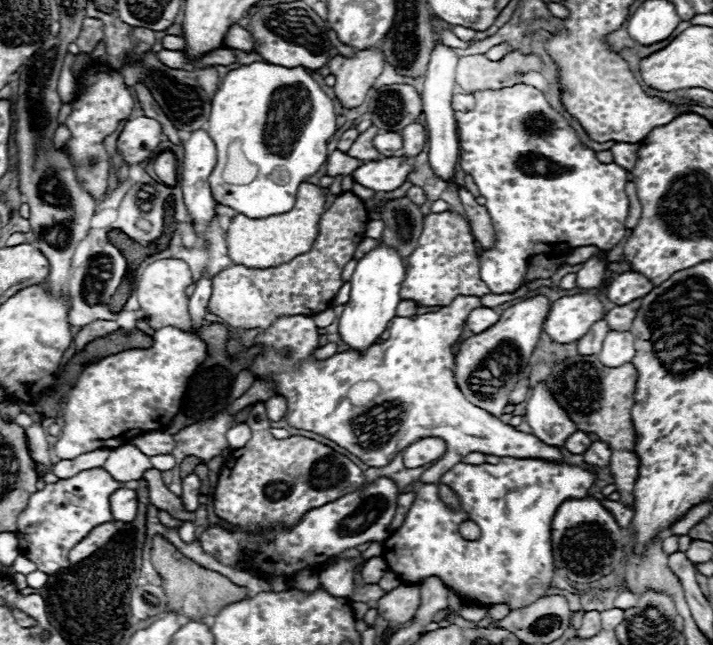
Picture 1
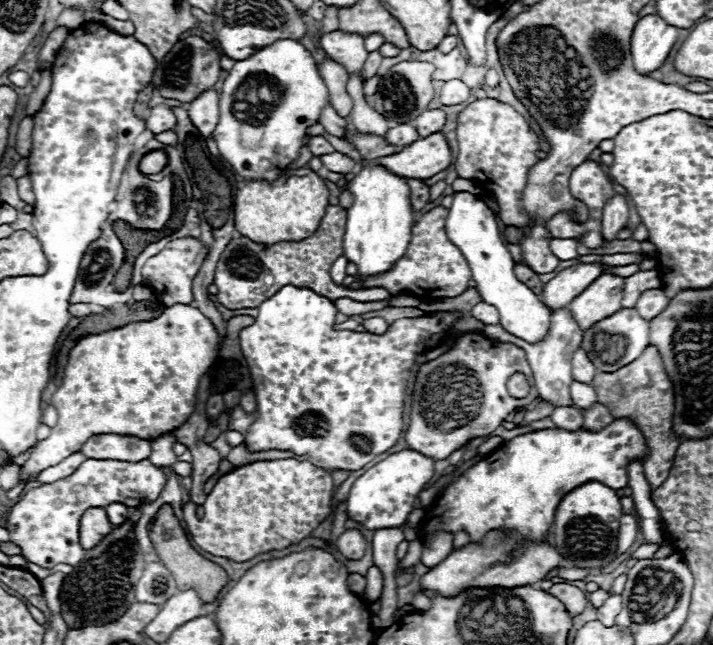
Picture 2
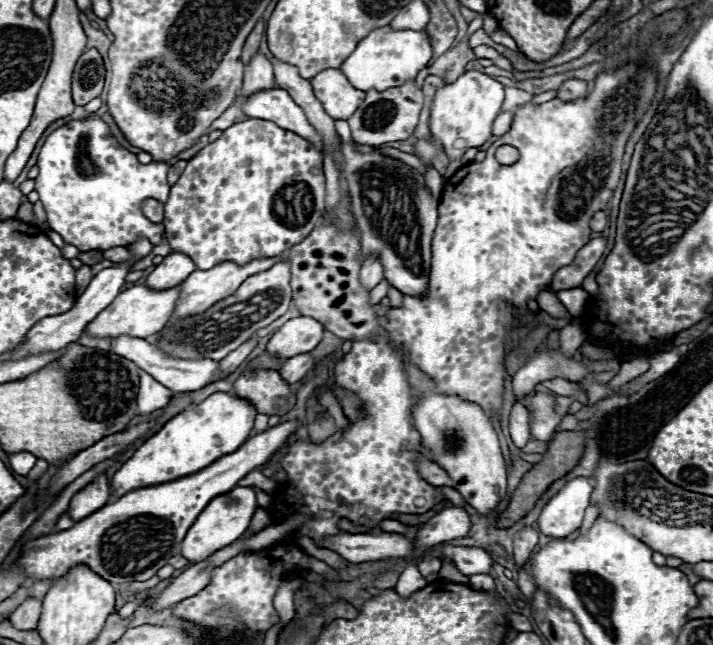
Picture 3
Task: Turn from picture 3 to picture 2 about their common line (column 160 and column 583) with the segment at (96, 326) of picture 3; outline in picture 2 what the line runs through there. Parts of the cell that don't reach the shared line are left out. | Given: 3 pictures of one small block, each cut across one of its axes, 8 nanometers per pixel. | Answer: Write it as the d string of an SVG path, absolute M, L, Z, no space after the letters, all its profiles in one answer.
M602 274L598 280L594 280L584 292L580 292L570 302L570 312L574 312L574 320L578 320L578 326L582 330L590 328L594 320L604 320L606 316L612 316L618 312L620 300L624 296L624 278L614 274Z

